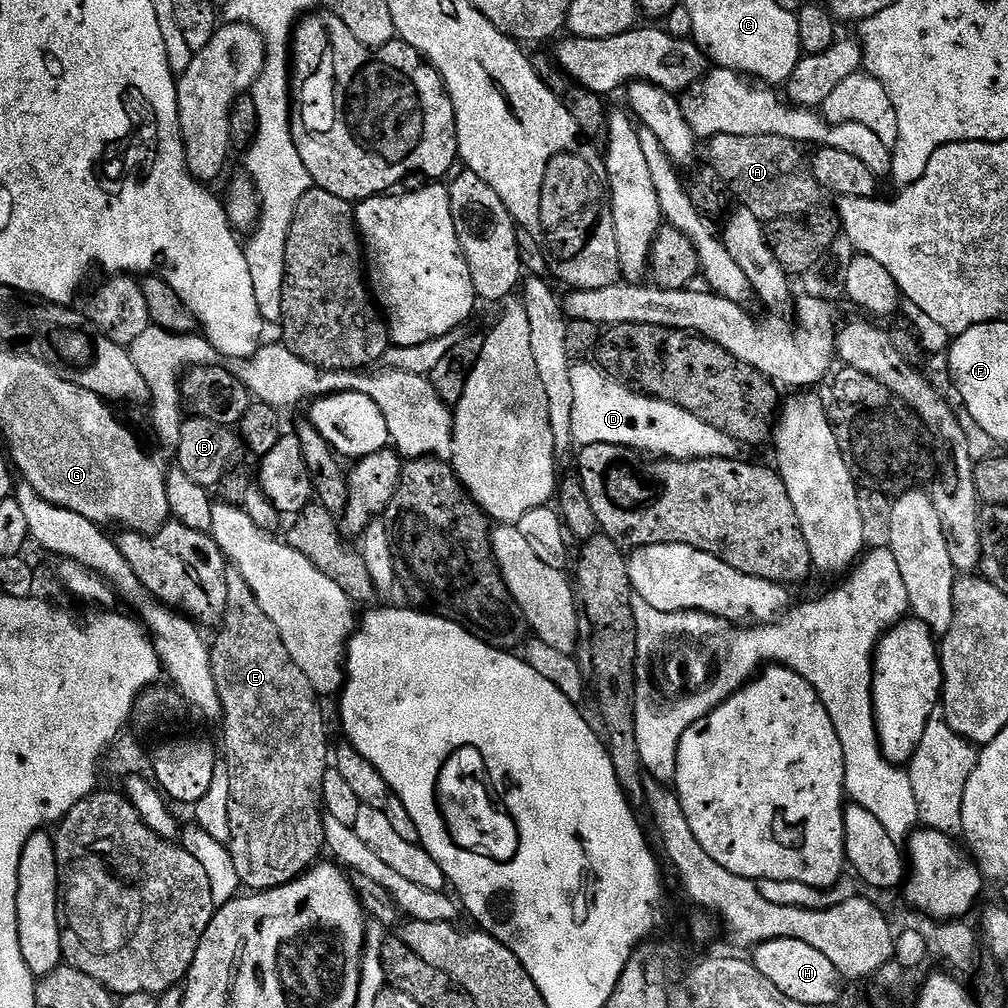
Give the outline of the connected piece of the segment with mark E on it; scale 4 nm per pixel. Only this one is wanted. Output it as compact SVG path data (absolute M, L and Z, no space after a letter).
M229 567L226 574L226 614L219 625L220 633L216 641L211 641L212 649L212 673L214 674L214 686L220 699L220 710L222 713L222 725L224 724L224 750L222 746L222 760L226 765L232 781L230 782L230 851L234 858L234 866L238 870L238 878L241 885L249 891L264 891L277 888L283 884L289 884L298 876L303 876L309 868L313 867L321 859L320 851L325 851L324 843L324 799L322 798L322 778L326 778L330 767L330 748L328 752L328 724L324 721L324 712L320 709L322 703L314 687L310 684L306 675L302 674L301 667L290 658L278 629L266 616L265 611L258 604L253 590L247 585L245 578L235 567Z

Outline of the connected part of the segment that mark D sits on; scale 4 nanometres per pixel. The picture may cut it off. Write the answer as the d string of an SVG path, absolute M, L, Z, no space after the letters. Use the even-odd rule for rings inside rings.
M592 362L572 364L570 383L574 385L574 418L572 438L577 445L621 444L656 458L694 460L697 457L721 456L735 460L742 446L730 434L722 434L709 424L703 424L690 410L682 410L655 396L641 396L612 379Z

